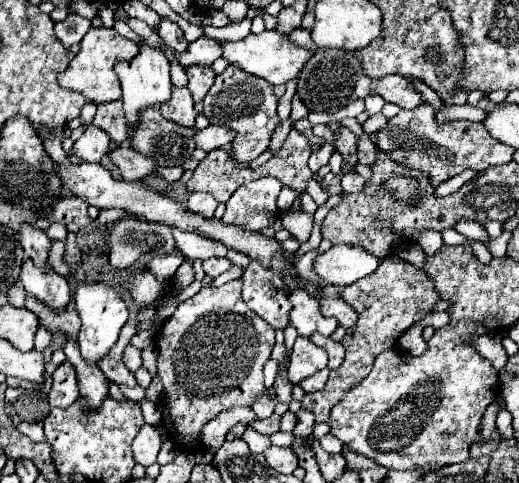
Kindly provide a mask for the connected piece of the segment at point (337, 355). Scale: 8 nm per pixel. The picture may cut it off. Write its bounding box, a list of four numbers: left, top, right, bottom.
[311,334,345,370]

